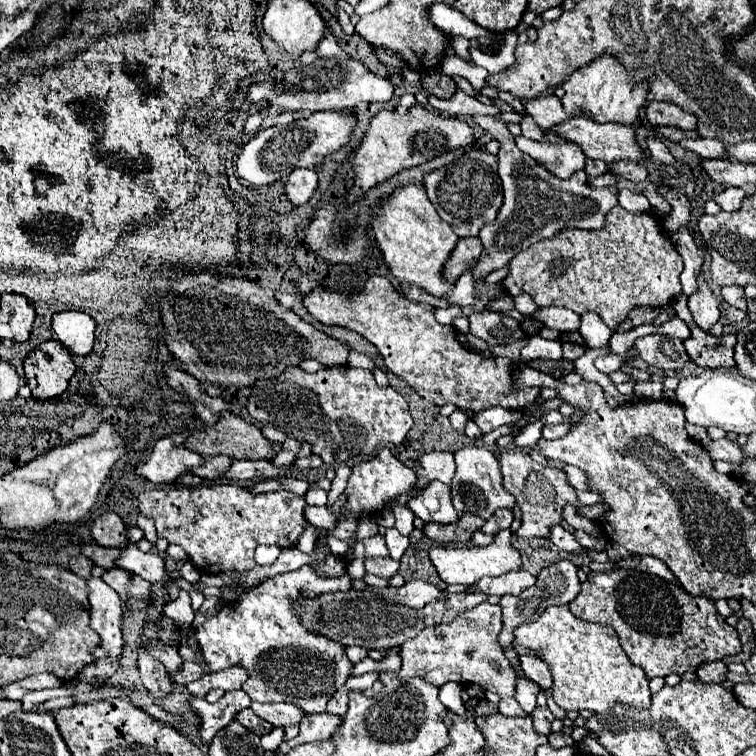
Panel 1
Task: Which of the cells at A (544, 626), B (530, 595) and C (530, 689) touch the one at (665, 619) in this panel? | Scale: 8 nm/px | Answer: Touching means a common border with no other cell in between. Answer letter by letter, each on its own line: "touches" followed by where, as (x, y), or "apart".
A: touches (618, 639)
B: touches (577, 593)
C: apart

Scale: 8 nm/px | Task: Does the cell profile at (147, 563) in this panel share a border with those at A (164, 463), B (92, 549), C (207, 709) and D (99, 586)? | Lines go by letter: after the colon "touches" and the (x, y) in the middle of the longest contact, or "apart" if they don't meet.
A: apart
B: touches (116, 558)
C: apart
D: apart

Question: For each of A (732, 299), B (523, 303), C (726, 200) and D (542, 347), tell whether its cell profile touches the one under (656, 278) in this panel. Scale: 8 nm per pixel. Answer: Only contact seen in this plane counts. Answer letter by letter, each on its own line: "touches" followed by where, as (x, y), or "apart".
A: apart
B: touches (529, 296)
C: apart
D: apart

